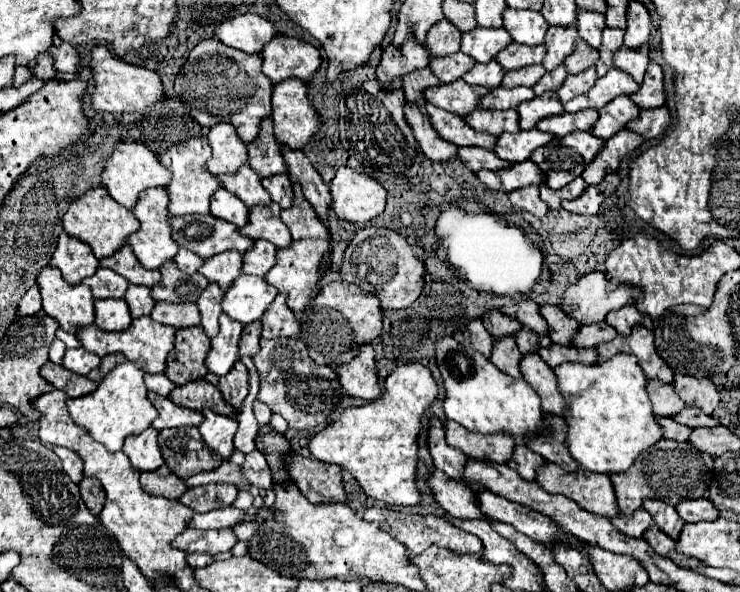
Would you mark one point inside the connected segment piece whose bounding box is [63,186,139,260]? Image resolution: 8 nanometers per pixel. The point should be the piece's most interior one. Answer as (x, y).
(95, 218)

